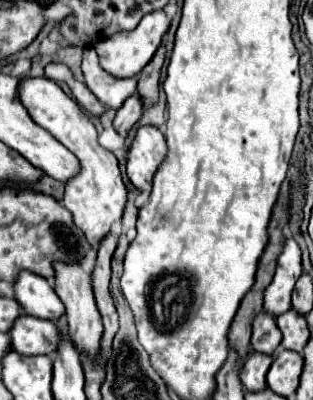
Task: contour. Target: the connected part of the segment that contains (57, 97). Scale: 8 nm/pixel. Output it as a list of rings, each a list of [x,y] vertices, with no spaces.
[[[50,78],[22,80],[18,86],[18,96],[22,106],[28,110],[30,118],[38,126],[48,130],[54,138],[58,138],[58,142],[62,142],[80,160],[82,170],[74,180],[70,180],[70,184],[66,184],[62,204],[72,212],[74,224],[84,232],[90,246],[98,248],[100,242],[110,234],[112,224],[122,218],[128,200],[128,190],[122,182],[118,160],[114,158],[112,152],[104,150],[98,144],[98,134],[90,118],[80,110],[80,106],[72,98],[68,98],[62,92],[62,88],[54,80]]]

